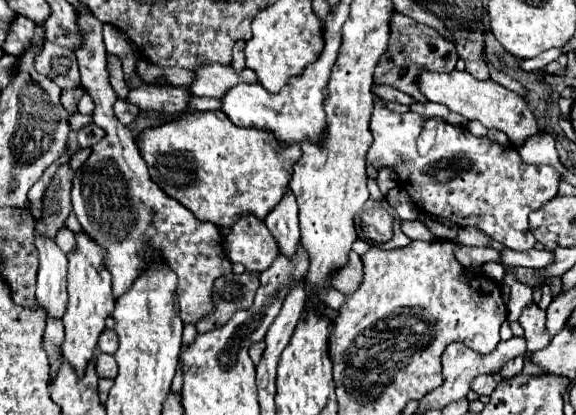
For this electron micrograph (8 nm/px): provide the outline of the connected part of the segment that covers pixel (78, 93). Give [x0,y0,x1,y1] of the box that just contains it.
[61,88,83,114]

